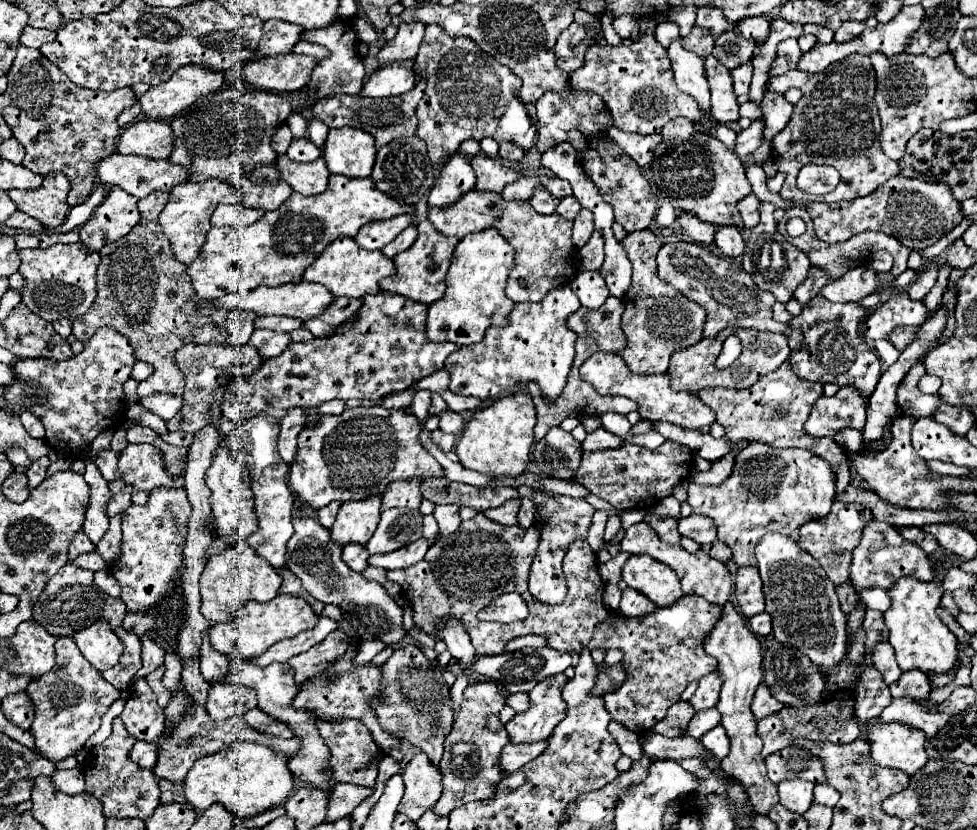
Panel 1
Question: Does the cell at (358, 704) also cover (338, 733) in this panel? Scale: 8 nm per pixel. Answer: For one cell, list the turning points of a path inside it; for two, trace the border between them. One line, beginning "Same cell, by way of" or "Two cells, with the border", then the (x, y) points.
Two cells, with the border (317, 721), (323, 720), (327, 723), (337, 724), (347, 719), (358, 720), (358, 722), (361, 722), (368, 728), (369, 735), (372, 735), (377, 747)

